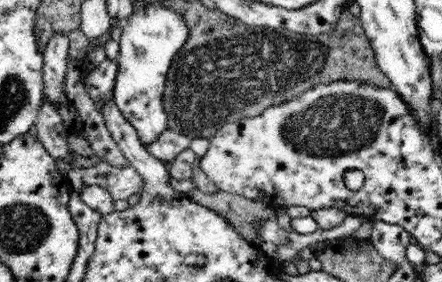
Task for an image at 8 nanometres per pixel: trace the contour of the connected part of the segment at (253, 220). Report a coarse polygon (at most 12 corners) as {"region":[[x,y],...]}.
{"region":[[227,193],[185,196],[219,213],[247,242],[261,248],[257,231],[275,218],[265,203]]}

